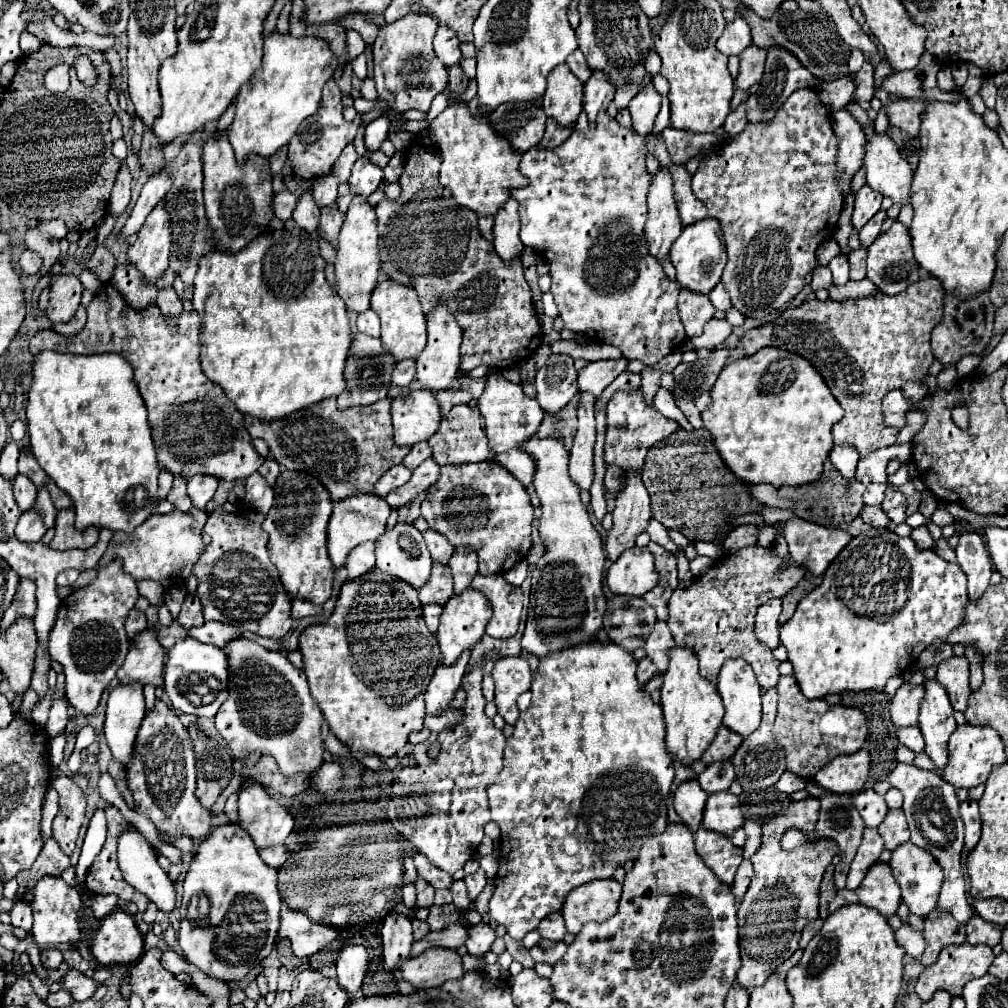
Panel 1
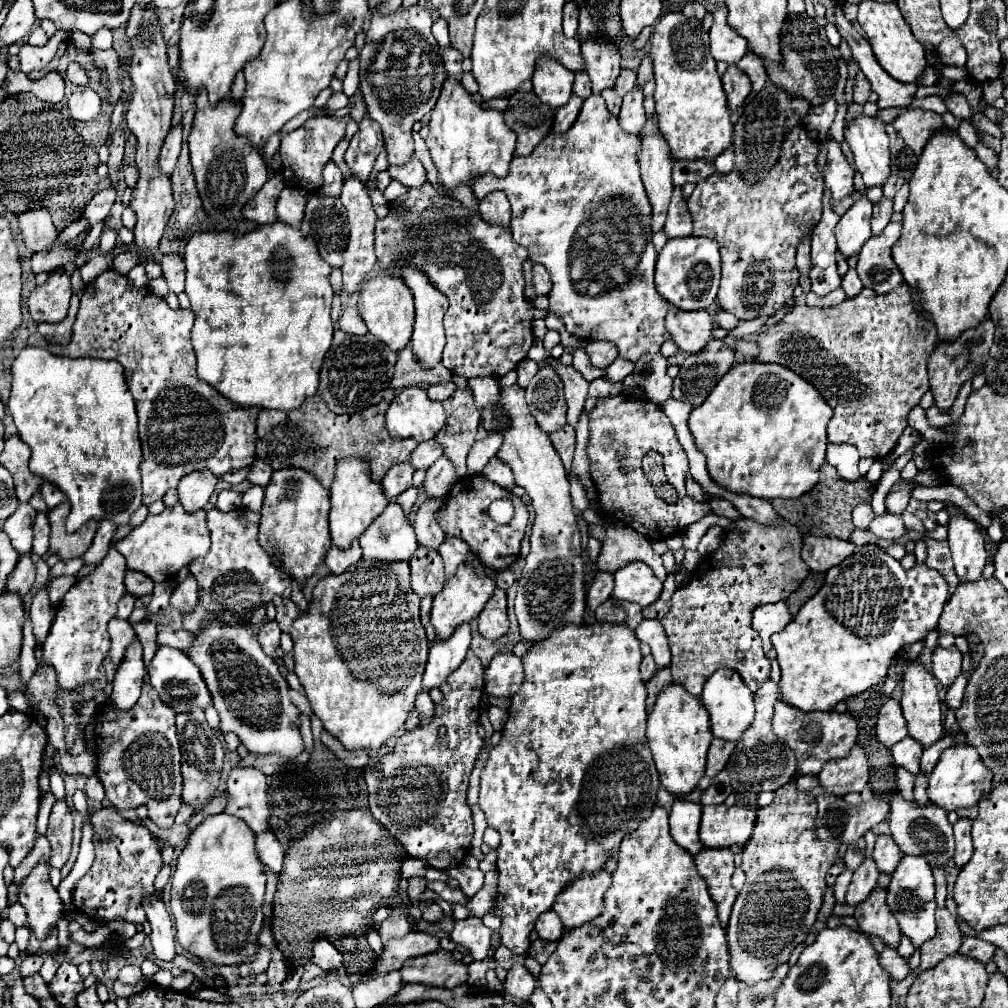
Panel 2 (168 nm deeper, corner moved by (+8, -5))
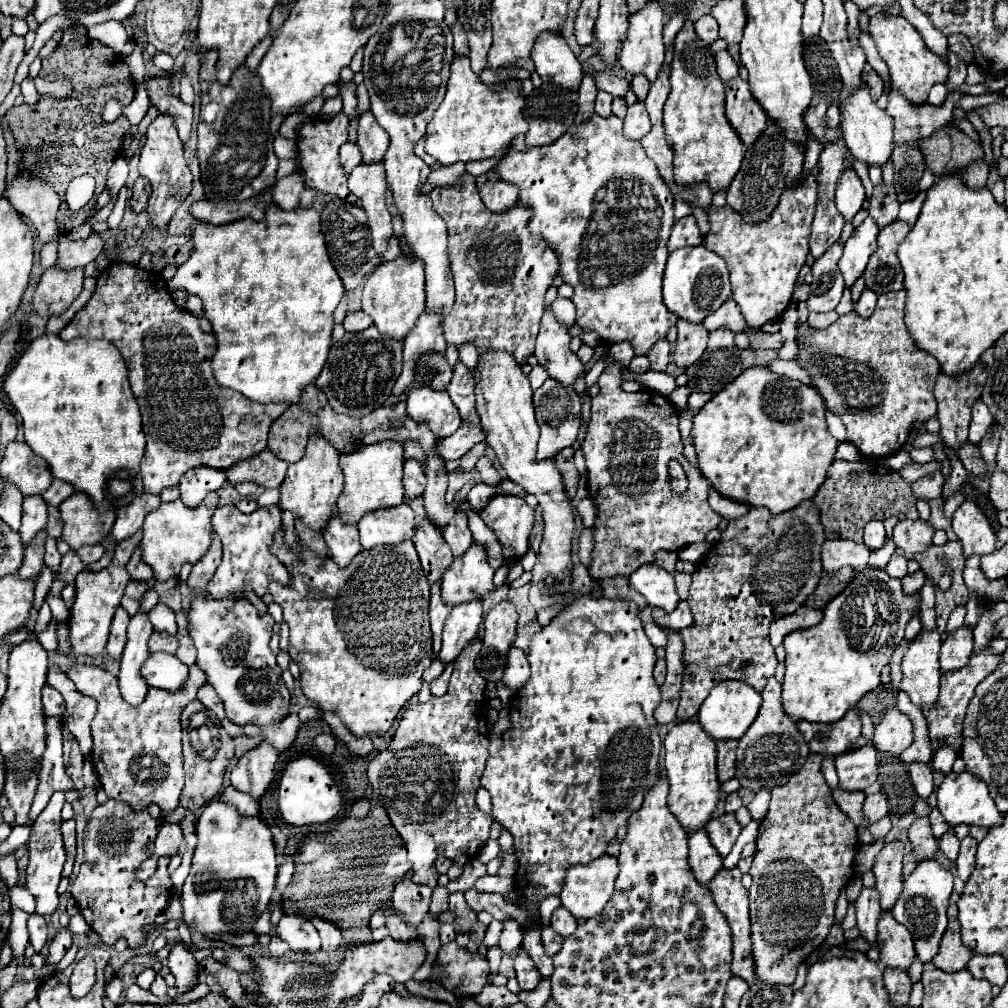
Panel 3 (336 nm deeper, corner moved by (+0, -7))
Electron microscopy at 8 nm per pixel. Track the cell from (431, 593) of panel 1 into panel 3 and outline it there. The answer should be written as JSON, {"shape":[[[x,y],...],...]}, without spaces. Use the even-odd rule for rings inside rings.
{"shape":[[[426,519],[416,527],[416,535],[412,537],[424,575],[428,577],[428,583],[440,583],[444,571],[448,571],[448,565],[452,565],[454,557],[444,541],[442,533],[436,531],[434,525],[430,525]]]}

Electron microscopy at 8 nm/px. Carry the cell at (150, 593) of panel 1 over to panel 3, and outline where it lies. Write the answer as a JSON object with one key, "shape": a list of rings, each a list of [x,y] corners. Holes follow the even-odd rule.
{"shape":[[[140,547],[132,553],[126,569],[128,569],[132,581],[144,581],[144,583],[152,581],[152,569],[148,569],[148,565],[144,565],[144,561],[140,559]]]}

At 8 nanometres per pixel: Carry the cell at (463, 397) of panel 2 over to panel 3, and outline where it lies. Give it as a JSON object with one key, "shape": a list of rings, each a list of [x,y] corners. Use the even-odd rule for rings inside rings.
{"shape":[[[458,363],[454,367],[454,377],[452,377],[450,385],[446,387],[446,391],[448,391],[450,399],[454,401],[454,405],[460,411],[462,425],[480,423],[480,417],[476,413],[476,401],[474,401],[474,397],[476,397],[476,393],[474,393],[474,375],[466,369],[464,363]]]}

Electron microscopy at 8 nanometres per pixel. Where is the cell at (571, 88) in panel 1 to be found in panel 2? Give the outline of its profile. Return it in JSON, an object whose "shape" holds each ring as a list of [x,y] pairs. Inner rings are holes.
{"shape":[[[544,55],[536,59],[532,83],[542,103],[548,103],[550,107],[562,107],[572,95],[574,73],[568,71],[558,59]]]}

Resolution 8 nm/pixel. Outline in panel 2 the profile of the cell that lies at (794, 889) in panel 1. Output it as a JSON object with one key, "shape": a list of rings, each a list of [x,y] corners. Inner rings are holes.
{"shape":[[[794,773],[794,777],[792,777],[786,785],[782,785],[782,787],[778,787],[778,789],[774,791],[776,797],[774,797],[774,801],[772,801],[768,807],[758,809],[758,819],[756,819],[754,833],[752,833],[752,837],[748,839],[748,843],[744,845],[744,851],[742,851],[742,855],[744,855],[742,869],[744,869],[744,873],[746,873],[746,883],[744,883],[742,891],[738,893],[738,899],[736,899],[734,909],[732,909],[732,917],[730,917],[730,925],[728,925],[728,947],[730,947],[730,969],[732,969],[734,977],[736,977],[738,981],[742,981],[744,985],[754,985],[754,983],[760,983],[760,981],[770,979],[770,977],[774,975],[776,967],[788,961],[792,949],[794,949],[796,945],[804,943],[804,939],[806,939],[808,931],[812,929],[812,925],[816,923],[816,915],[818,915],[818,911],[820,911],[820,907],[822,907],[822,897],[824,897],[824,891],[826,891],[826,873],[828,873],[828,869],[836,863],[836,857],[838,857],[838,849],[840,849],[840,843],[838,843],[838,841],[834,841],[834,843],[824,843],[824,841],[820,841],[820,839],[816,837],[818,803],[816,803],[816,799],[814,799],[812,793],[800,793],[800,791],[796,789],[796,779],[798,779],[798,773]]]}

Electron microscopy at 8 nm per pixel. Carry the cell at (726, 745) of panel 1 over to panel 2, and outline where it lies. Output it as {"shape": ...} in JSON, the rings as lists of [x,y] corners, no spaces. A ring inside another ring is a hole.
{"shape":[[[712,739],[710,749],[708,749],[708,765],[706,765],[706,775],[716,777],[728,763],[732,751],[734,751],[734,741],[720,741]]]}

